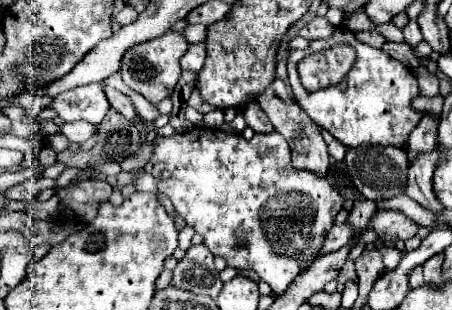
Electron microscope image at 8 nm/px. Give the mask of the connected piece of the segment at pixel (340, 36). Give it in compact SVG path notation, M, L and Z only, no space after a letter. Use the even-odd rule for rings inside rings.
M338 28L330 38L312 40L306 50L292 50L288 56L288 76L294 98L300 104L300 108L308 112L308 116L312 116L312 120L320 128L326 128L344 146L362 146L362 144L404 146L408 134L412 132L412 128L416 128L420 116L424 114L410 106L412 98L420 96L420 86L412 68L394 60L380 48L360 44L354 38L354 34L346 28ZM334 46L352 46L356 50L356 60L352 68L348 70L342 82L328 88L320 88L316 92L308 92L298 78L298 64L306 56L330 50Z

